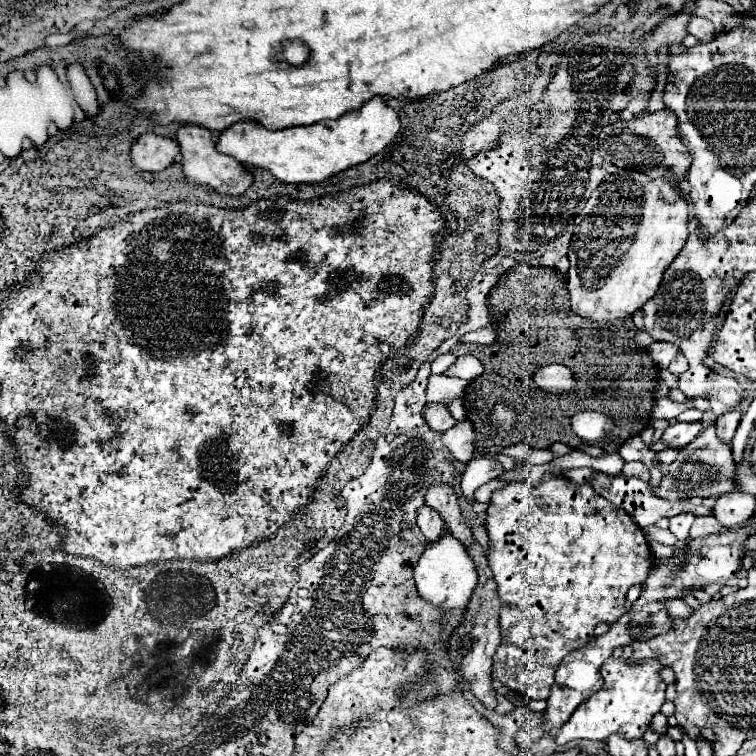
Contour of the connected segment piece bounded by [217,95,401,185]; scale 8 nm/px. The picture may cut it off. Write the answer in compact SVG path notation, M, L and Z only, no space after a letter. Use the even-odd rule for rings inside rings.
M375 95L369 101L365 101L359 107L359 111L349 111L335 121L321 121L321 123L313 123L309 127L289 127L283 131L269 131L269 129L265 129L257 123L251 123L251 121L235 123L233 127L229 127L227 131L223 131L219 135L217 151L221 151L223 155L229 155L229 157L235 157L243 165L261 167L261 169L269 171L281 183L309 183L309 185L313 185L313 183L321 183L321 181L337 175L343 169L349 169L353 165L359 165L359 163L371 159L373 155L383 151L383 147L395 139L399 129L401 129L401 125L399 125L397 113L379 95Z

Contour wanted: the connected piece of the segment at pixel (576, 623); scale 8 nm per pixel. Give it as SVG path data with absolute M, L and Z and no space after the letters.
M553 475L537 487L523 487L523 481L517 481L493 491L487 533L491 539L487 559L503 603L501 645L493 655L493 677L529 699L546 700L561 659L589 643L599 623L615 623L625 613L627 591L635 583L645 583L653 567L649 543L643 529L623 509L609 505L591 483L575 485L563 475Z

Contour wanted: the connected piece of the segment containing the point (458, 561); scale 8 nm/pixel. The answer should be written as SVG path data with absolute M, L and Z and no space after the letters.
M443 531L443 535L437 541L427 543L427 547L415 567L415 583L417 583L417 591L423 599L431 601L433 605L443 605L449 611L449 615L445 615L447 627L445 627L445 637L443 637L443 639L447 639L449 633L463 619L471 593L477 587L477 565L471 559L465 545L461 541L457 541L449 531Z

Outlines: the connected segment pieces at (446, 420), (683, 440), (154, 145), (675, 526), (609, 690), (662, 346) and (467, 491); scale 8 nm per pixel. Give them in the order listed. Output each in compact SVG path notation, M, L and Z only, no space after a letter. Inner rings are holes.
M433 403L433 405L427 405L423 409L423 419L427 421L427 425L433 429L433 431L447 431L449 427L455 425L455 419L449 415L449 411L445 409L443 403Z
M677 421L665 429L663 441L667 441L671 449L679 449L679 447L685 447L689 441L693 441L701 431L703 431L701 421L693 421L693 423Z
M155 133L141 135L131 147L131 161L139 171L163 171L179 155L179 143Z
M679 513L679 515L669 519L669 531L677 539L687 539L687 533L689 533L689 527L691 527L693 519L695 519L693 513Z
M609 657L605 661L605 665L601 667L601 675L603 675L603 685L597 693L593 693L593 697L589 697L589 701L585 701L585 705L579 705L577 711L573 711L573 717L569 717L569 721L559 729L557 733L557 745L565 745L567 741L573 739L591 739L591 741L607 741L607 737L615 731L623 731L629 739L633 737L641 737L645 733L645 727L651 723L651 717L661 709L663 701L665 701L665 681L659 677L661 669L665 665L661 665L661 661L657 661L657 657L653 657L653 661L641 661L631 665L629 659L625 657Z
M655 341L653 345L649 345L647 351L651 353L651 357L653 357L653 361L655 361L657 365L663 365L663 361L665 361L665 363L671 361L671 357L673 357L673 353L675 353L675 347L669 345L669 343L659 343L659 341Z
M487 453L473 457L461 473L461 495L463 495L463 499L473 501L475 491L483 483L497 479L501 473L503 473L503 467L501 467L501 463L497 463L495 457L489 457Z

